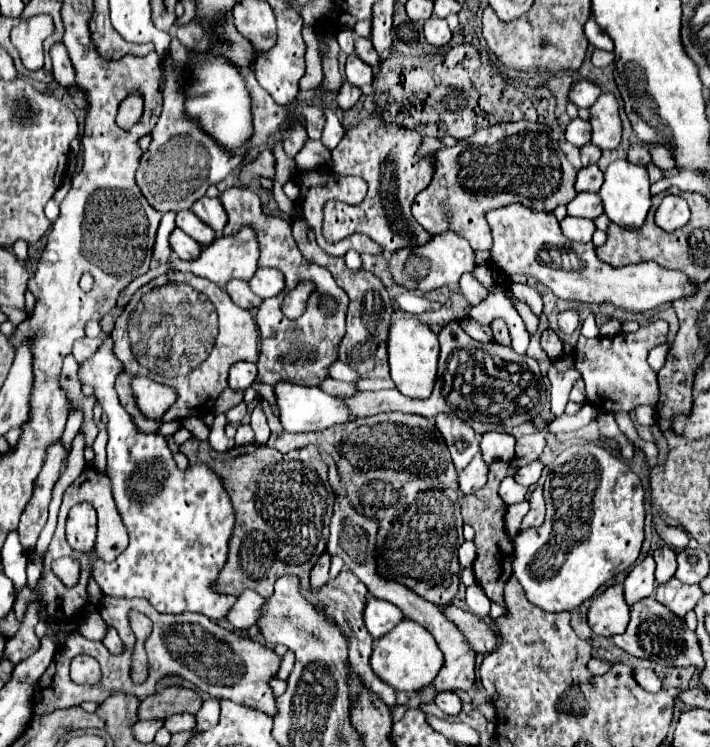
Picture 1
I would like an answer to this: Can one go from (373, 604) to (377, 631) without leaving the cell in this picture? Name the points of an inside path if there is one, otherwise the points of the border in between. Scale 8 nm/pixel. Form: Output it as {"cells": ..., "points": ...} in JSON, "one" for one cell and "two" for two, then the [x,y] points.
{"cells":"one","points":[[374,628]]}

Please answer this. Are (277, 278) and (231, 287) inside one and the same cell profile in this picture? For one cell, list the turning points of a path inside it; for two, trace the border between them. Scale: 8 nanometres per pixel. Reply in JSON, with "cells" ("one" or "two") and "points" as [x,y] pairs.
{"cells":"two","points":[[248,282],[251,291],[255,293],[257,297],[260,297],[262,300]]}

